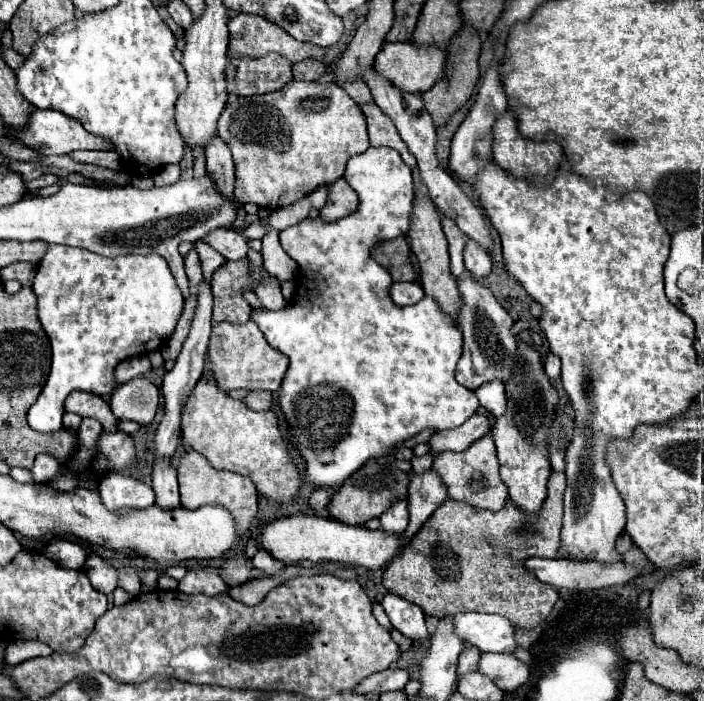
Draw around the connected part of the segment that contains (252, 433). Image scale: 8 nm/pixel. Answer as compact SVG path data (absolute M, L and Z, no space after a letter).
M210 376L198 380L198 386L184 404L182 444L186 450L200 452L214 468L248 476L262 496L278 504L288 502L300 488L298 470L286 452L276 416L270 410L254 412L242 400L232 400L214 386L214 378Z

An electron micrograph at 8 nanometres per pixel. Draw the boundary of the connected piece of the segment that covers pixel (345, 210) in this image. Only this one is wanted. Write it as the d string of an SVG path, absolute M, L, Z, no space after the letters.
M340 178L338 182L332 182L330 196L332 198L320 210L322 222L336 222L338 218L344 218L344 216L350 216L356 212L358 194L350 188L350 184L344 178Z

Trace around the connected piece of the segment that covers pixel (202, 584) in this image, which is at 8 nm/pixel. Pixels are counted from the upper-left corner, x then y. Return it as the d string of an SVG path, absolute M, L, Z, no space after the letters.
M188 570L188 574L178 582L178 590L184 594L206 594L206 596L218 596L228 592L228 586L218 574L206 572L206 570Z

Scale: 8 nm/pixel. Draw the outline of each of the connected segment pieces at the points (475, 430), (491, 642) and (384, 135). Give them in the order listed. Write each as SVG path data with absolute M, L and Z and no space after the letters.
M474 414L472 418L468 418L462 426L452 428L452 430L440 430L434 432L434 436L428 440L430 444L430 452L438 454L444 450L452 450L452 452L462 452L466 450L470 444L474 444L478 438L486 436L490 432L490 420L484 414Z
M462 612L454 616L458 634L466 644L478 646L482 652L508 652L512 654L518 644L514 638L514 624L500 614Z
M366 102L366 104L360 104L360 110L364 112L366 120L368 120L368 134L370 134L370 144L374 146L390 146L394 150L400 152L402 160L414 168L416 166L416 158L406 150L406 144L402 142L394 122L390 120L388 114L384 114L376 102Z

